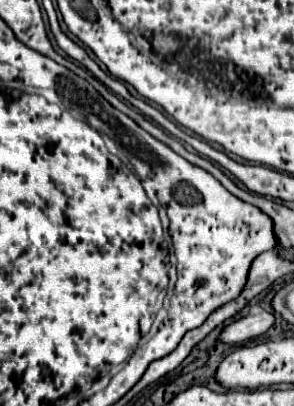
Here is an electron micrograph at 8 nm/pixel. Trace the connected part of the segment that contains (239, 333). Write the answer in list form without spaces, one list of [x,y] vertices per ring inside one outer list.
[[[260,312],[256,316],[246,316],[246,318],[240,318],[236,322],[232,322],[222,334],[220,334],[220,340],[222,342],[228,342],[228,344],[238,344],[238,342],[244,342],[244,340],[252,340],[252,338],[258,338],[262,334],[266,334],[272,324],[274,324],[274,314],[272,312]]]

